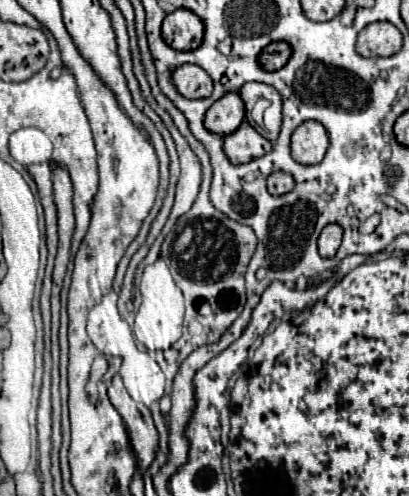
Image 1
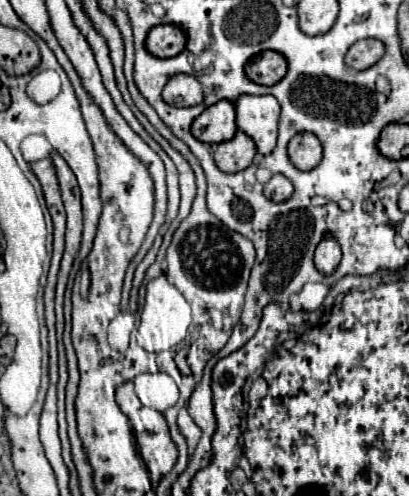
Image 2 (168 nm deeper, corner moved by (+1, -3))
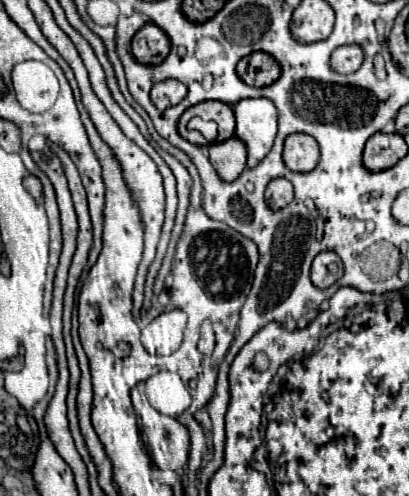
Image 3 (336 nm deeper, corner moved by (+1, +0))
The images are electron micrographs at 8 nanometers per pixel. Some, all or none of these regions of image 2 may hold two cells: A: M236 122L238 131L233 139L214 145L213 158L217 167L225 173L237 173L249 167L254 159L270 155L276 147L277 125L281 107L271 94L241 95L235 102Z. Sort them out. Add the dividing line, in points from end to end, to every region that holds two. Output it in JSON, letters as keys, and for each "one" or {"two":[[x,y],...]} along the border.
{"A":{"two":[[238,130],[242,130],[252,140],[258,156]]}}

